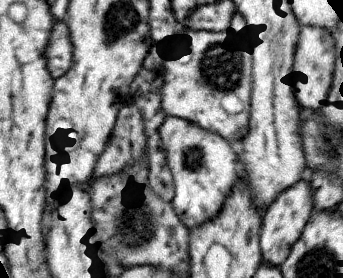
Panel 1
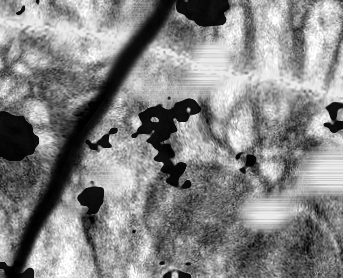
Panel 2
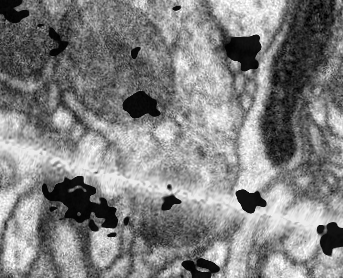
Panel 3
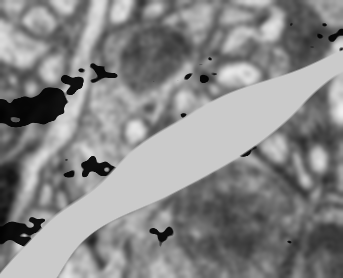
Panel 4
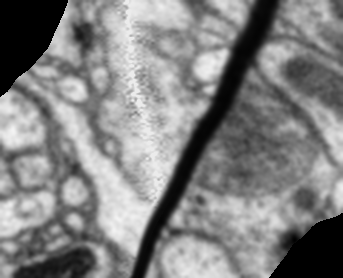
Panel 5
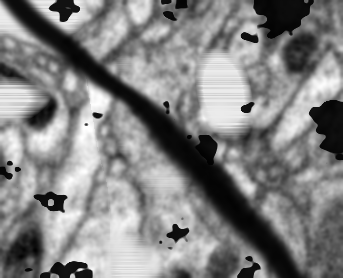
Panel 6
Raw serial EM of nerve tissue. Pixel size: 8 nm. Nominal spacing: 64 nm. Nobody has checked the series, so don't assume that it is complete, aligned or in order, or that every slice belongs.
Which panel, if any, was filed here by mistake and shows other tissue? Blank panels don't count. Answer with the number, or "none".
1

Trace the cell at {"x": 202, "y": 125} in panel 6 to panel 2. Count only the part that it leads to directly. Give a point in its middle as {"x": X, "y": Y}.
{"x": 219, "y": 95}

